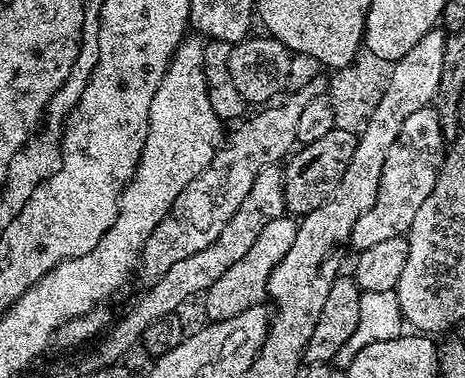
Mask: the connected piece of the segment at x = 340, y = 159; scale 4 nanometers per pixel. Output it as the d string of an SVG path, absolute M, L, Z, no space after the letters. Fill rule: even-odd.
M338 125L331 133L319 137L319 141L298 146L288 156L283 167L285 180L283 191L285 197L285 210L290 216L304 217L311 214L323 201L327 201L335 193L343 173L347 169L347 161L355 154L357 135L354 132L344 131L344 126Z

